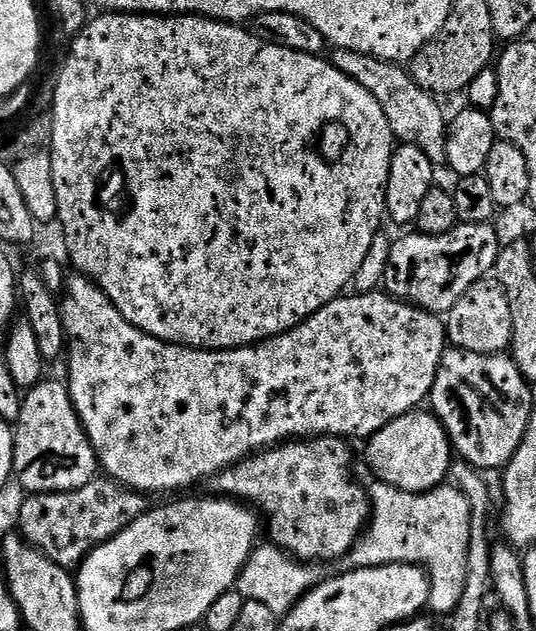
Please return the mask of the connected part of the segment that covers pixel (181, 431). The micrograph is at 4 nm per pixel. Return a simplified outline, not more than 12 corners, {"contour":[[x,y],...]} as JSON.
{"contour":[[82,276],[65,385],[154,496],[428,401],[444,319],[352,293],[237,350],[141,332]]}

